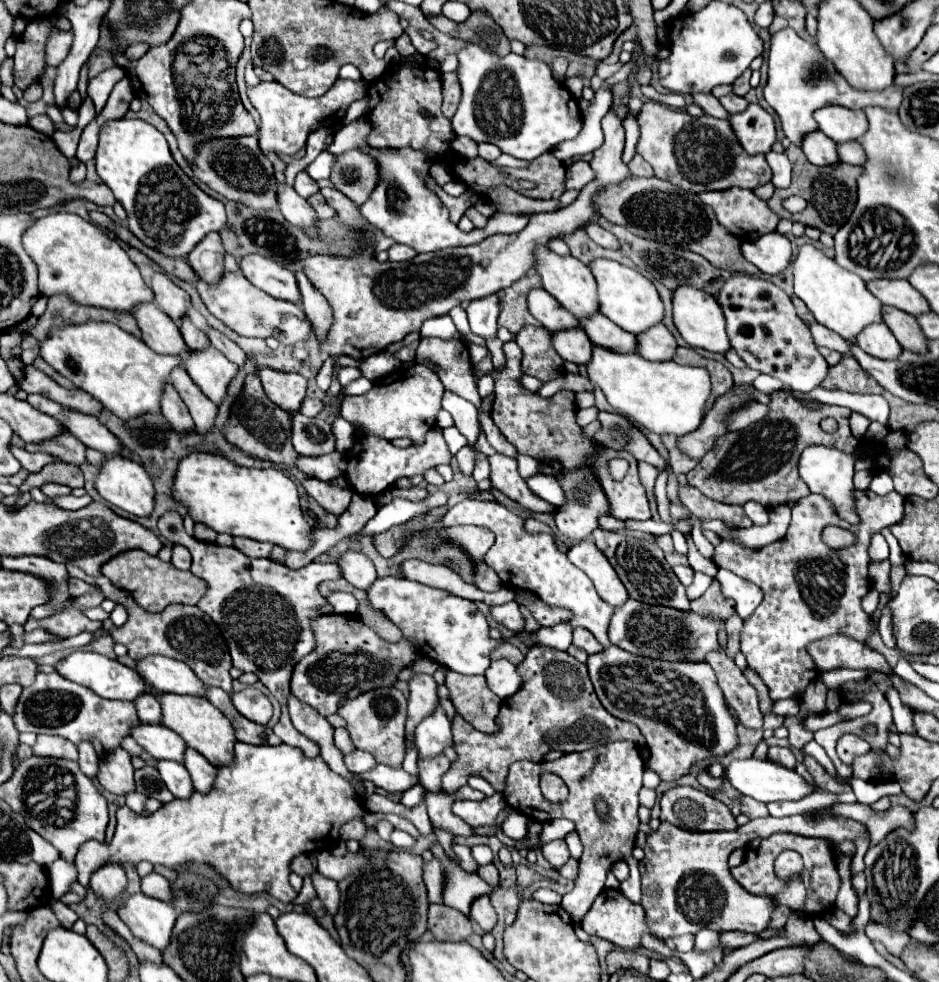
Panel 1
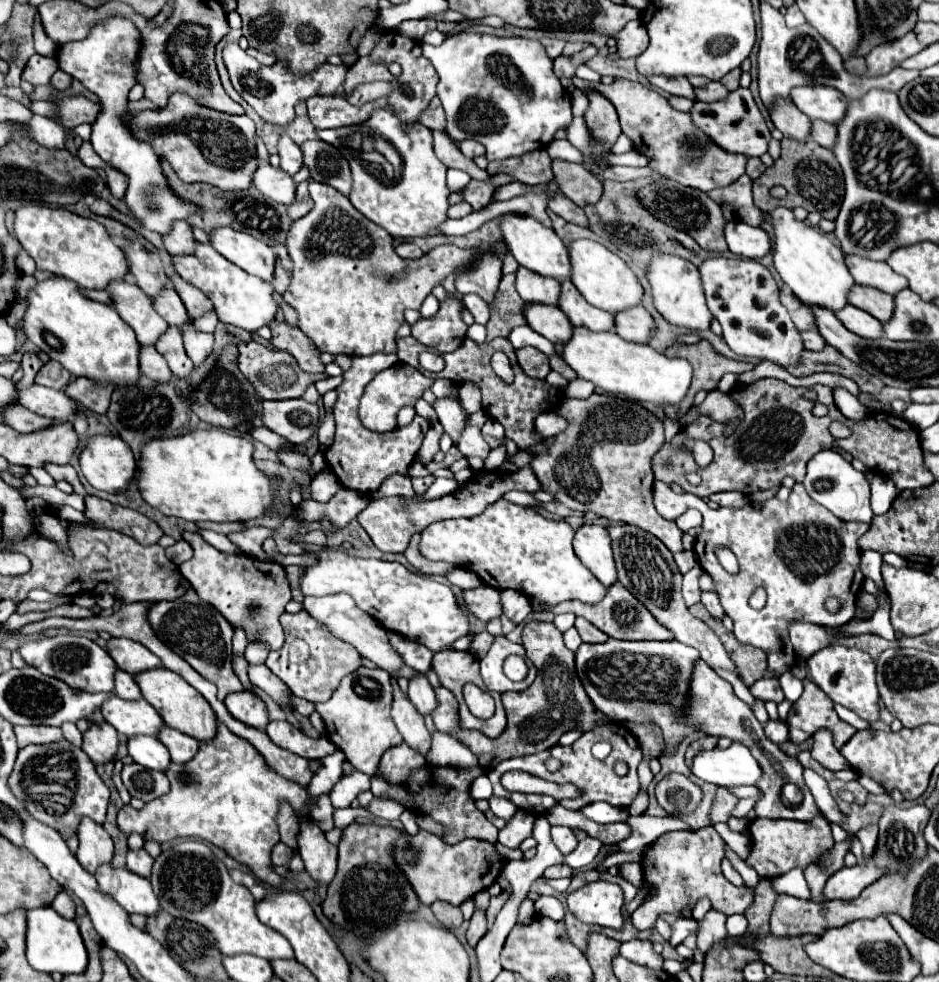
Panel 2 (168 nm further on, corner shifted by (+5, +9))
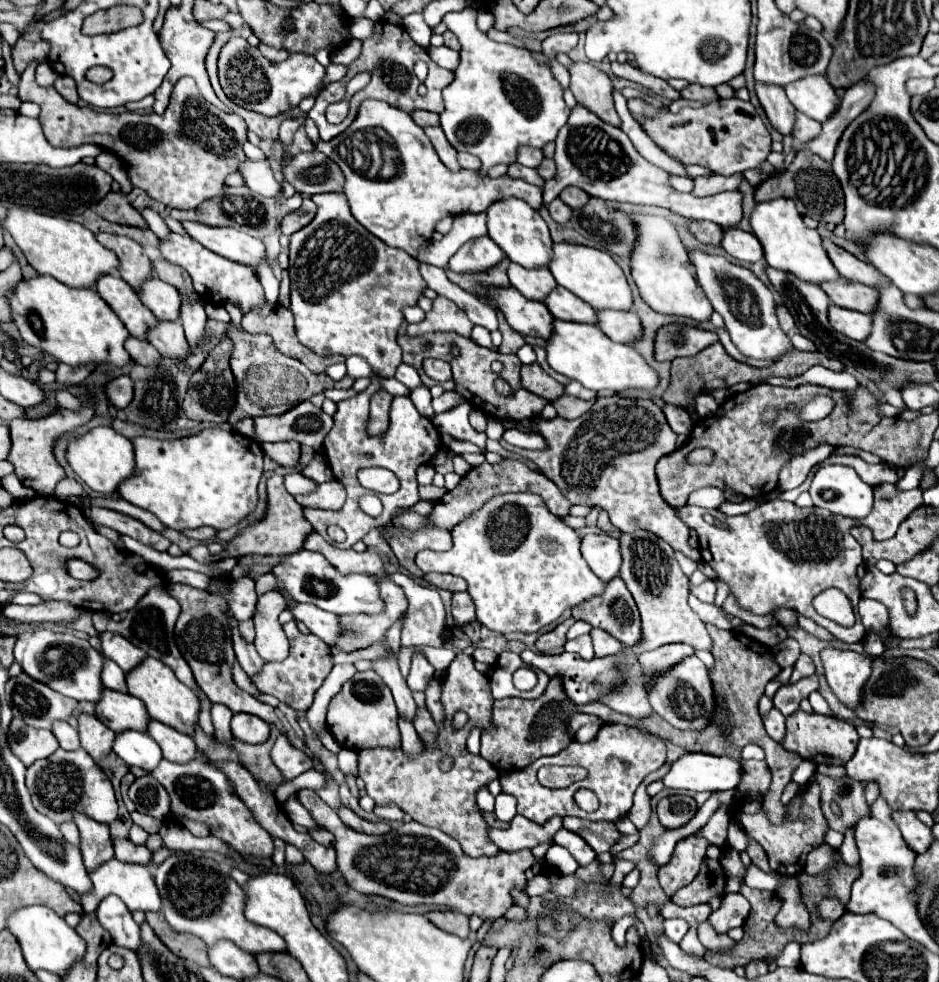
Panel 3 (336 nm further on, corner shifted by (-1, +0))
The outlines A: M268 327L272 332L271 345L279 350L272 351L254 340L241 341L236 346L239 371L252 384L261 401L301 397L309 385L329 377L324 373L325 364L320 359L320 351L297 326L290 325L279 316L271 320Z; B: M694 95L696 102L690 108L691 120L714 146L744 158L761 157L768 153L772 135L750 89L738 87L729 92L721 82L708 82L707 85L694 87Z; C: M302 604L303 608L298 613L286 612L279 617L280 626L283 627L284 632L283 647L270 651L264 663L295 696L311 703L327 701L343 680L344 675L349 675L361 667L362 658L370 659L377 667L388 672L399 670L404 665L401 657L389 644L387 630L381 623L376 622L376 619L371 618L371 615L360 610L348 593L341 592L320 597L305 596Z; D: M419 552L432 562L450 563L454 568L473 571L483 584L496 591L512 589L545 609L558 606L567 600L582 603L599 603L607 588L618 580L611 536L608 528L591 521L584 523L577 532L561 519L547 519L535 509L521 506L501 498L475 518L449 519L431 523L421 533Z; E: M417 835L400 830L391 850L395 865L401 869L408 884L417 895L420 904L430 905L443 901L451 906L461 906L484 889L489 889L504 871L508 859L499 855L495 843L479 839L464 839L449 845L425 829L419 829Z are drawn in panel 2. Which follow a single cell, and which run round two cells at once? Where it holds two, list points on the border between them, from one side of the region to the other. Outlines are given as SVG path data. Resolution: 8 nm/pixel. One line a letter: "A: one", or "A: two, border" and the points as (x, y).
A: two, border (279, 350), (284, 349), (290, 352), (295, 361), (307, 372), (323, 372)
B: two, border (729, 93), (720, 99), (712, 101), (696, 100)
C: two, border (302, 610), (337, 638), (348, 642), (362, 657)
D: two, border (575, 531), (571, 541), (572, 549), (580, 562), (606, 588)
E: one

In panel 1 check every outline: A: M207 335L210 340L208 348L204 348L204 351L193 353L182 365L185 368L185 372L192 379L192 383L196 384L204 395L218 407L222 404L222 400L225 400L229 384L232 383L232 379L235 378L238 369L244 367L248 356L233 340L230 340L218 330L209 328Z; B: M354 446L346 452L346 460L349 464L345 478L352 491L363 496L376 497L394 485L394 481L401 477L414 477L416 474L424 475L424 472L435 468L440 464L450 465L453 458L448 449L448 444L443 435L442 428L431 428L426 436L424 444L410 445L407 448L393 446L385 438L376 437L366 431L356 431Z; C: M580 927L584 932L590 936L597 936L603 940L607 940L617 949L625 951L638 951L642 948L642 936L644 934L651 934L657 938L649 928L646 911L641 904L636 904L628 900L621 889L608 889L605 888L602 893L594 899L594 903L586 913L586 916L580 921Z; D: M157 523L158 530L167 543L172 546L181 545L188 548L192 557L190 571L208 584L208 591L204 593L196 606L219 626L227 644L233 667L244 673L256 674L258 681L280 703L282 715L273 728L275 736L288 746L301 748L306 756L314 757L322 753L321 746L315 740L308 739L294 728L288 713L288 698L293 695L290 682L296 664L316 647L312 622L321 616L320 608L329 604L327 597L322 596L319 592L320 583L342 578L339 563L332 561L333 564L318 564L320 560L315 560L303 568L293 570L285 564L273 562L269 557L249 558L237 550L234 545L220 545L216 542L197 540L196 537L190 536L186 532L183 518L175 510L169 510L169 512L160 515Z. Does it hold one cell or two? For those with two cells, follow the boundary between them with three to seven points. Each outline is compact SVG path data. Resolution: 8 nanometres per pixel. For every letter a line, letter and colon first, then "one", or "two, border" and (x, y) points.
A: two, border (210, 345), (215, 347), (239, 368)
B: one
C: one
D: one

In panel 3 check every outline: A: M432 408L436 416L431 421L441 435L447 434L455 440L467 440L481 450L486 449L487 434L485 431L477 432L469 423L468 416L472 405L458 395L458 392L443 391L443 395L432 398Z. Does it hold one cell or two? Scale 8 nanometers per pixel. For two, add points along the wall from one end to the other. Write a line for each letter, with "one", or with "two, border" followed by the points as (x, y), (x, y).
A: two, border (464, 401), (441, 413), (435, 414)

